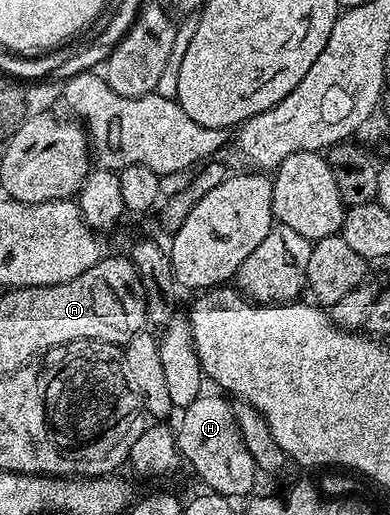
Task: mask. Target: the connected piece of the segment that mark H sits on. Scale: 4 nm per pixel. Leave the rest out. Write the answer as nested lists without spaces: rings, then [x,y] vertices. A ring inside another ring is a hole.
[[[199,395],[180,413],[181,421],[175,424],[180,459],[193,467],[194,474],[205,483],[202,485],[208,491],[230,498],[248,497],[254,491],[259,469],[251,458],[251,450],[243,443],[243,434],[239,434],[233,404],[224,395],[216,395]]]

